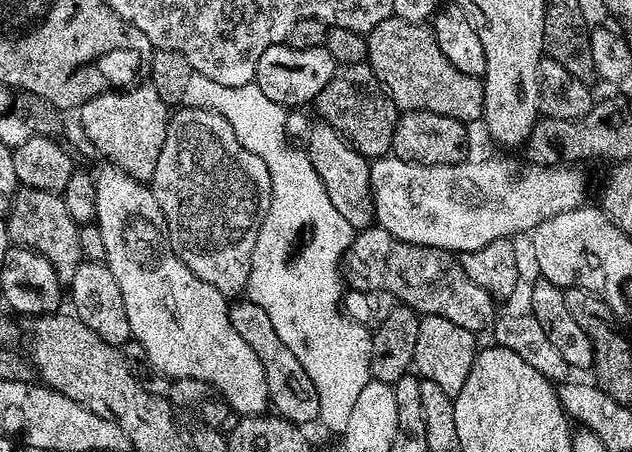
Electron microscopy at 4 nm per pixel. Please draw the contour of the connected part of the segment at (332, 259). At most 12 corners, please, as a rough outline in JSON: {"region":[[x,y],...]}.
{"region":[[195,72],[273,192],[247,298],[344,435],[371,380],[370,327],[339,309],[355,231],[257,85]]}

